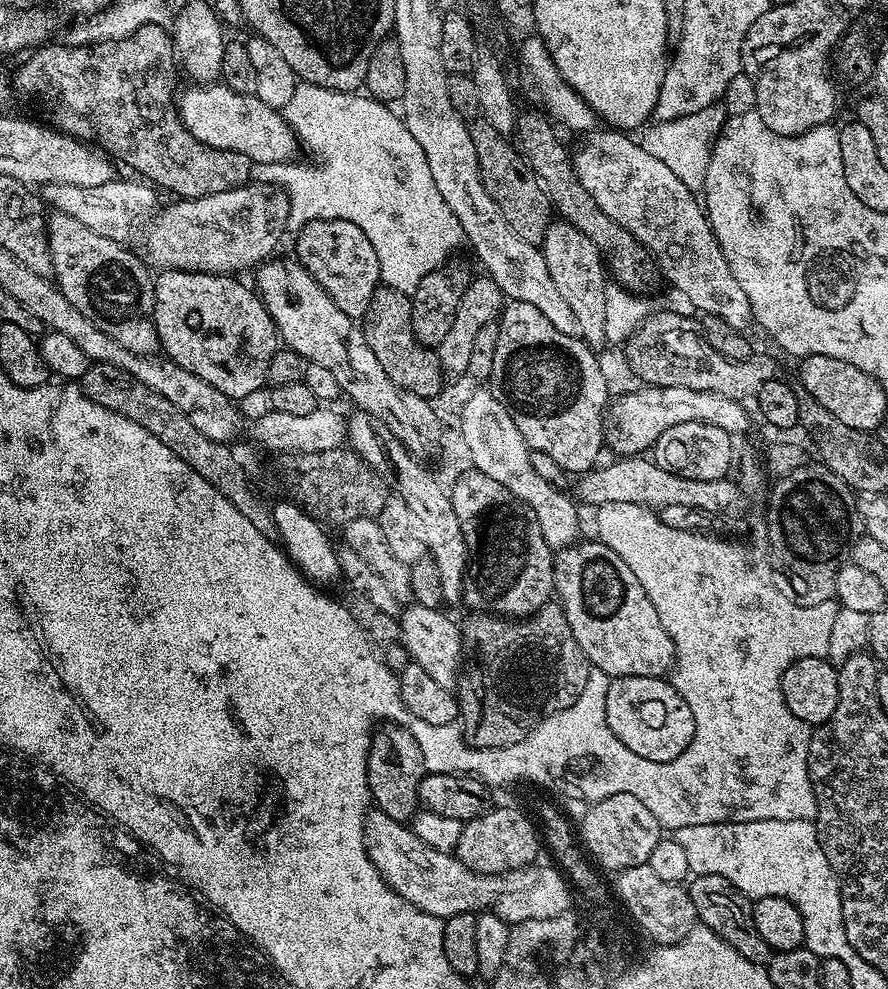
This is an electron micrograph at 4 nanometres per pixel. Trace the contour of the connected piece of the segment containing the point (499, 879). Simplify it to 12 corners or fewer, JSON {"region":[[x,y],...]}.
{"region":[[364,817],[364,845],[406,902],[447,918],[491,909],[504,876]]}

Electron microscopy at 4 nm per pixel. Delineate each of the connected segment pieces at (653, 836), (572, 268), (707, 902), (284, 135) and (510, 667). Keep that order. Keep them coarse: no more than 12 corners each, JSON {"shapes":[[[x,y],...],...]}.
{"shapes":[[[610,794],[578,824],[612,874],[648,862],[658,818],[634,794]],[[556,218],[542,251],[589,348],[606,344],[606,264]],[[718,870],[687,881],[697,921],[742,958],[773,951],[753,901]],[[223,82],[179,93],[200,142],[253,164],[293,159],[277,109]],[[558,602],[472,612],[458,692],[476,748],[574,706],[590,665]]]}

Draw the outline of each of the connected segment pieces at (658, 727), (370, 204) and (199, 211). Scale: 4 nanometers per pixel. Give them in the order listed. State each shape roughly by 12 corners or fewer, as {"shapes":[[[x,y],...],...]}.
{"shapes":[[[615,677],[606,722],[650,762],[678,758],[694,714],[675,683]],[[324,88],[328,220],[411,294],[465,239],[387,103]],[[249,182],[147,221],[149,265],[241,274],[275,253],[290,198]]]}

